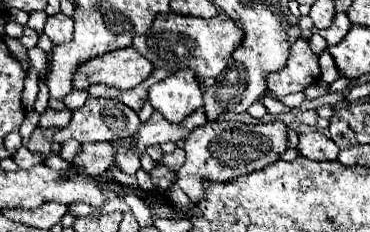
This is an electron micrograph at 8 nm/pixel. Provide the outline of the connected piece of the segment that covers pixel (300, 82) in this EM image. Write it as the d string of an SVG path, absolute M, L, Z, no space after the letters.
M298 39L290 49L286 67L280 69L280 71L268 73L266 85L276 95L284 97L284 95L290 95L290 93L304 91L318 77L320 77L318 55L314 51L310 51L308 41Z

